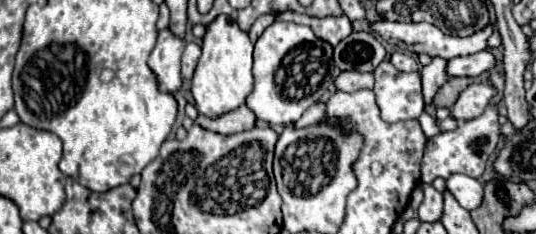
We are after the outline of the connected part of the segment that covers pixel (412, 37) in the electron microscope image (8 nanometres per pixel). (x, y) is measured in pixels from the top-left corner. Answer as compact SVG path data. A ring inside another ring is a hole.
M386 19L370 23L372 33L382 35L388 43L392 43L392 45L404 49L404 51L410 51L410 53L416 53L416 55L426 53L430 57L444 57L444 59L484 51L488 47L488 39L494 33L494 29L496 29L496 25L490 23L488 27L484 27L482 31L478 31L470 37L452 37L452 35L444 35L436 25L430 25L430 23L392 23L392 21L386 21Z

